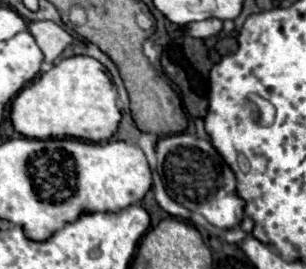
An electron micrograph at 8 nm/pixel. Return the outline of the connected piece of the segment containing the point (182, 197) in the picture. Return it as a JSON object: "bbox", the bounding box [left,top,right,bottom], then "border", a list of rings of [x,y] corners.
{"bbox":[156,134,244,230],"border":[[[190,134],[164,136],[156,144],[156,156],[156,172],[172,200],[190,212],[196,210],[216,228],[228,230],[240,224],[244,216],[244,202],[236,196],[236,178],[208,140],[200,140]]]}

